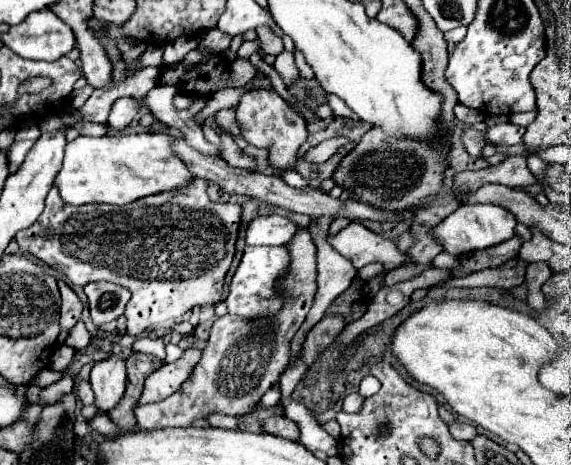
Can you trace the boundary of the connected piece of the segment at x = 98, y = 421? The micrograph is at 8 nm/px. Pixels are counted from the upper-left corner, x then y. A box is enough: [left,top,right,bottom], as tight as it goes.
[89,414,119,436]

